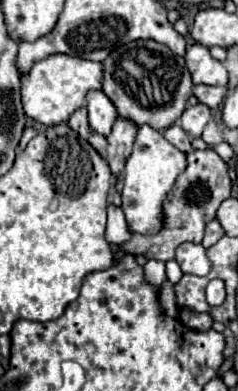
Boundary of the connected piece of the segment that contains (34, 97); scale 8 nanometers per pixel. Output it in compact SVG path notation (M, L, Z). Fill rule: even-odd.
M51 54L39 62L33 64L33 68L27 74L21 74L21 102L23 110L29 118L45 124L55 126L85 106L85 94L89 90L101 88L101 76L103 76L103 64L83 60L77 56L67 54Z

